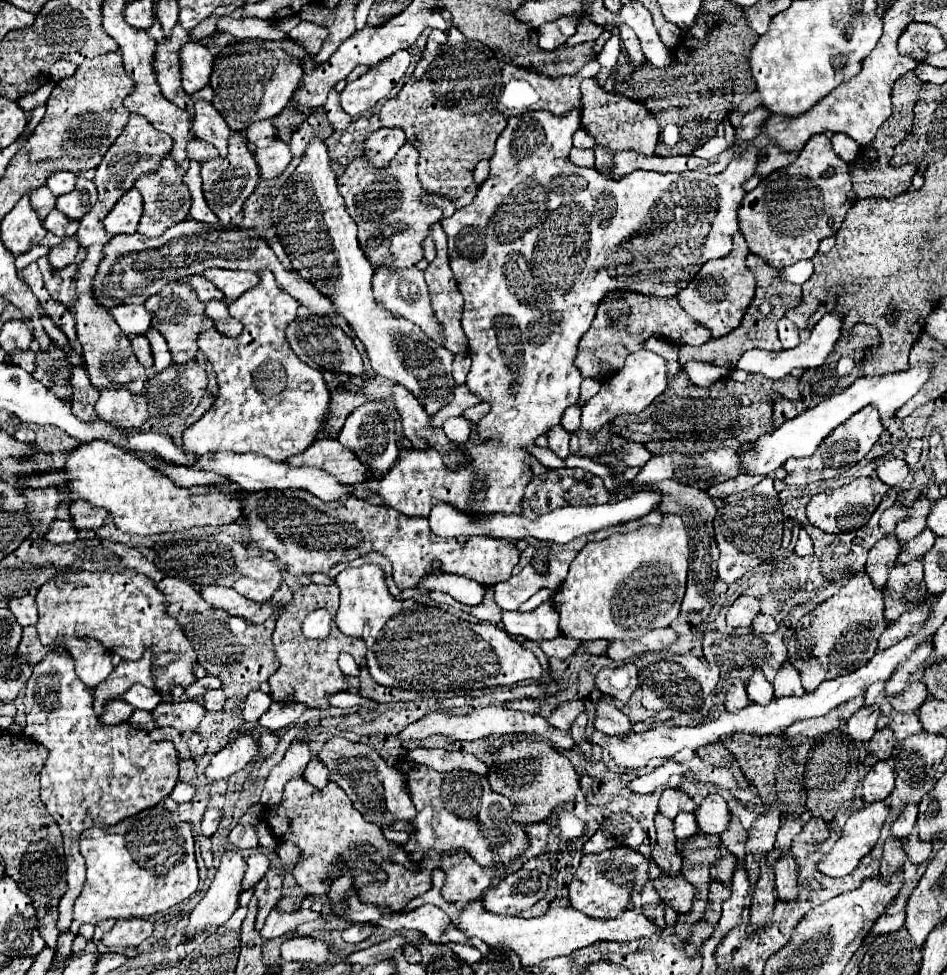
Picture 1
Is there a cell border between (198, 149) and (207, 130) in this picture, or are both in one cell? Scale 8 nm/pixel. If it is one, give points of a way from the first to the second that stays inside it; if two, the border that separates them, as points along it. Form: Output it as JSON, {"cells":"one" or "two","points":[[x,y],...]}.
{"cells":"two","points":[[196,138],[201,138],[203,139],[203,141],[206,141],[207,143],[214,145],[218,149],[219,156]]}

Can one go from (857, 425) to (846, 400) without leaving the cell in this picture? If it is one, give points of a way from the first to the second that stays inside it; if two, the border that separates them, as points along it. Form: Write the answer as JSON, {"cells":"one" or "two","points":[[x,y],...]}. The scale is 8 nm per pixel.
{"cells":"two","points":[[822,443],[825,437],[829,436],[829,433],[832,433],[843,421],[847,421],[849,417],[852,417],[863,407],[877,407],[881,417]]}

